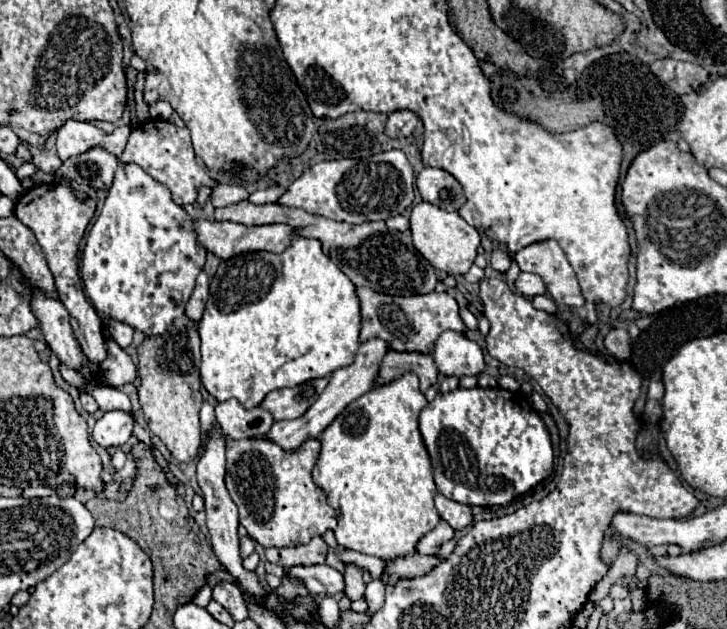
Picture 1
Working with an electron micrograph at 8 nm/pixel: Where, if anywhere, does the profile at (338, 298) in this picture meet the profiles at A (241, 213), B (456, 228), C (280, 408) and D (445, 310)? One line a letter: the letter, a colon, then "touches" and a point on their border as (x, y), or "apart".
A: touches (328, 257)
B: apart
C: touches (292, 386)
D: touches (360, 313)

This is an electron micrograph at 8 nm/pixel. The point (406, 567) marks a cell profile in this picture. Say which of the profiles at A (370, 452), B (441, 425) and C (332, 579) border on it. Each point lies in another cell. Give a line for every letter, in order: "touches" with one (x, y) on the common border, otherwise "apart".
A: touches (402, 555)
B: apart
C: apart

